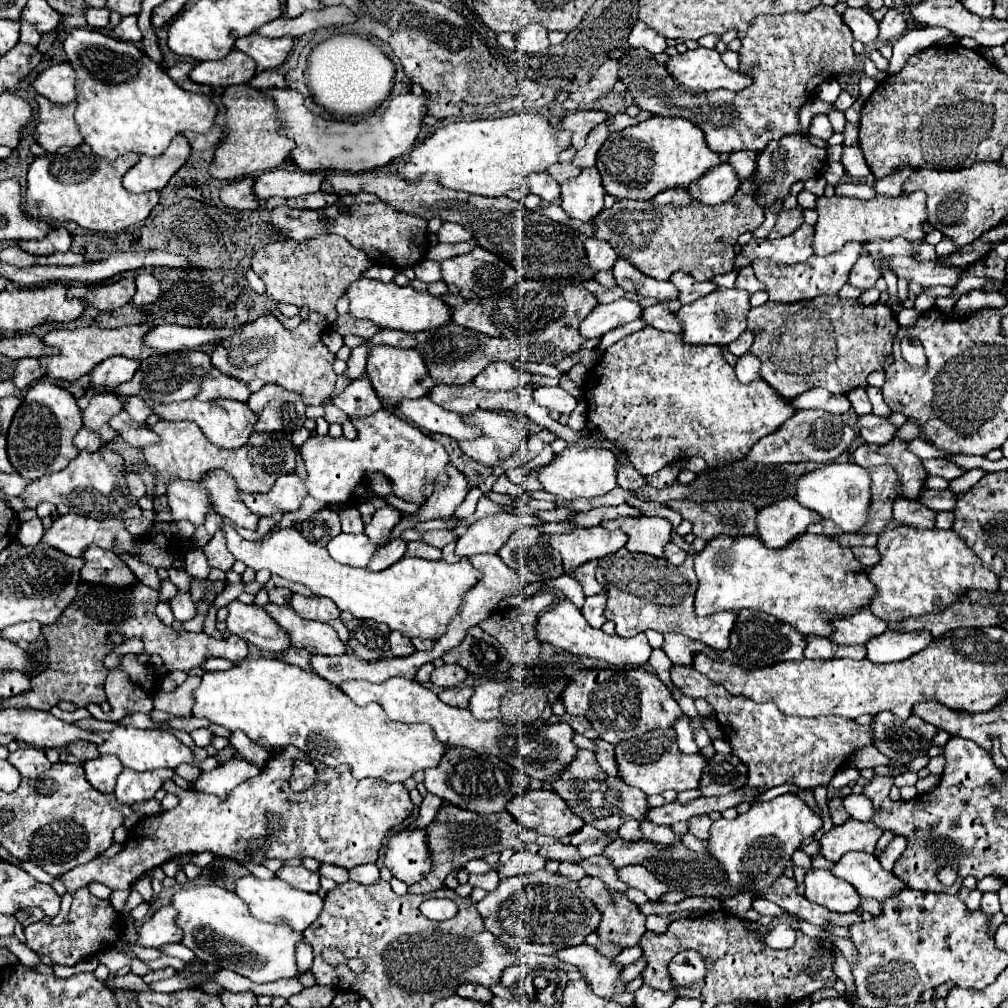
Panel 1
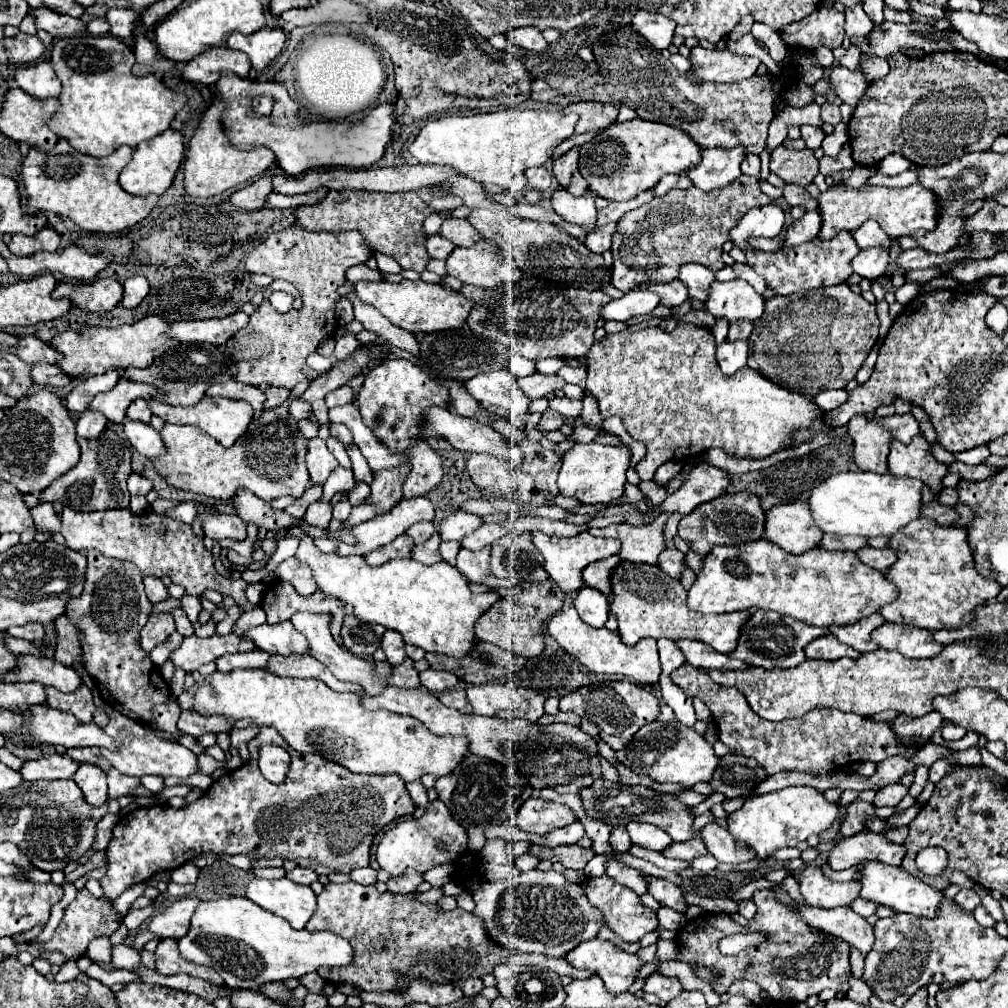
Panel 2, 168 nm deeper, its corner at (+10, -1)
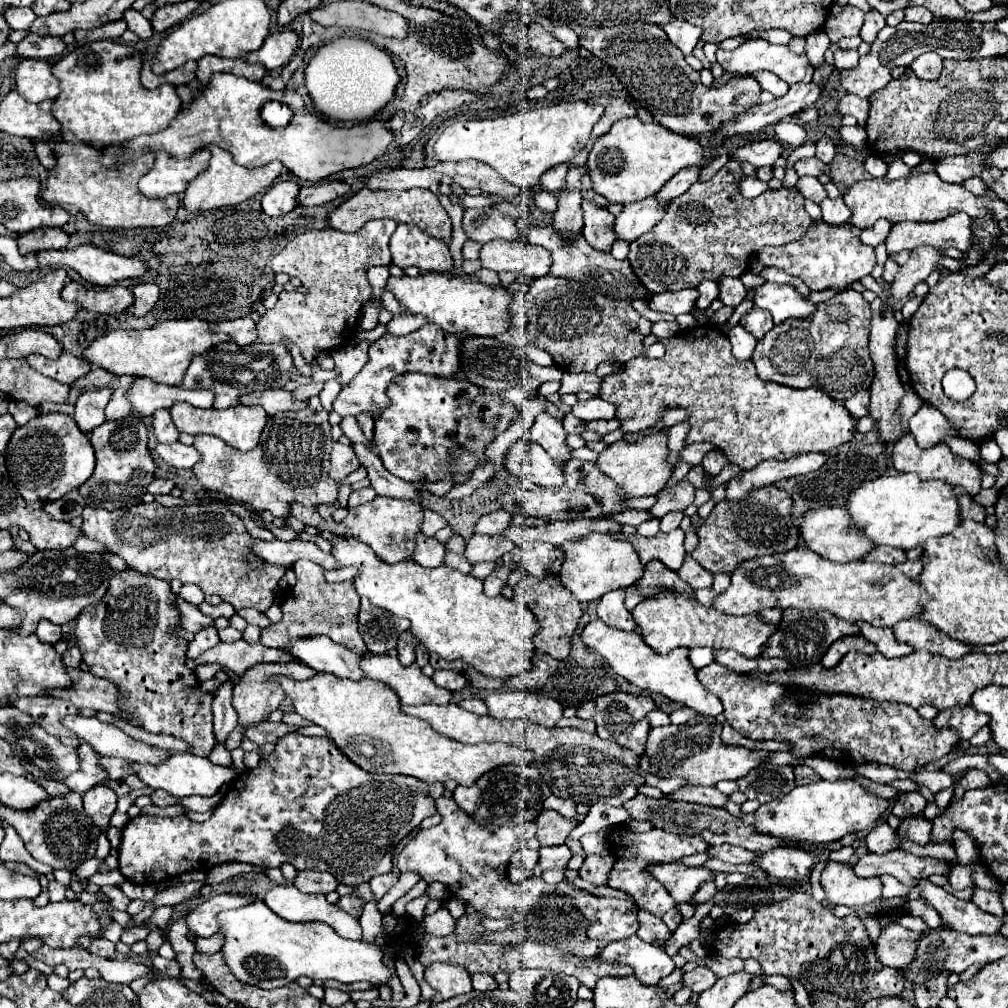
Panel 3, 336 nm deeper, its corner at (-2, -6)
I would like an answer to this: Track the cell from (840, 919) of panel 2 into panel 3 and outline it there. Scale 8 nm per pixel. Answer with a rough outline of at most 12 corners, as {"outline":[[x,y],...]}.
{"outline":[[886,925],[874,941],[878,961],[902,967],[914,957],[920,935]]}

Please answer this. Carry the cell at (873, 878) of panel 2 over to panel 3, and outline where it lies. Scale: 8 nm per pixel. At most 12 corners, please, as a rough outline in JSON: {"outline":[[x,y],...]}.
{"outline":[[928,879],[914,885],[944,925],[968,935],[998,933],[1002,919]]}

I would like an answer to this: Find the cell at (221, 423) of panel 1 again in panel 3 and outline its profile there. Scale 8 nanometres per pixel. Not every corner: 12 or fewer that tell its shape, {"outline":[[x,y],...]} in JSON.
{"outline":[[170,407],[178,431],[216,435],[238,451],[256,447],[262,407]]}

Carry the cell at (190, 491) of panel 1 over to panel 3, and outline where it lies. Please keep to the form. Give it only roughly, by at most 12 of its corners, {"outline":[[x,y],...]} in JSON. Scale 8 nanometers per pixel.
{"outline":[[252,539],[252,553],[260,559],[292,567],[310,559],[324,569],[332,555],[316,543]]}

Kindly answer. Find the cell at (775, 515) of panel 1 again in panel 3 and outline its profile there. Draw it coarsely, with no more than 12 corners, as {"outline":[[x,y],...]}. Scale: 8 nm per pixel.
{"outline":[[844,507],[804,513],[798,531],[830,561],[862,559],[874,547],[852,531]]}

